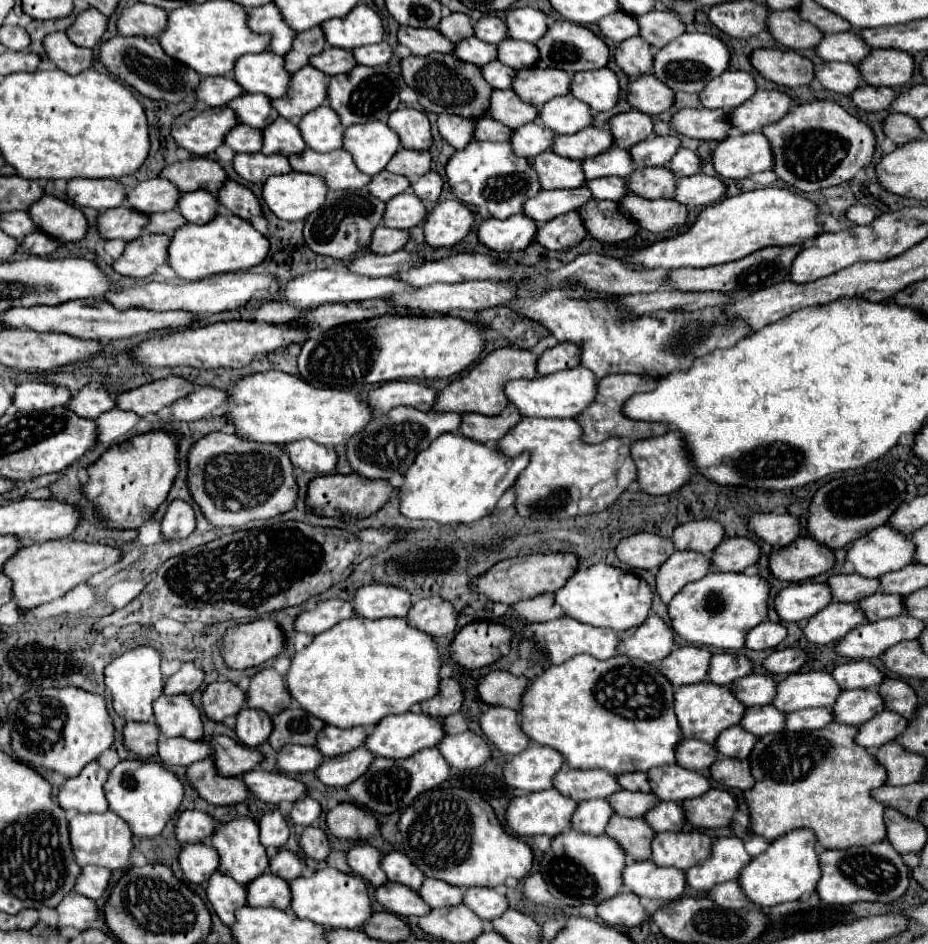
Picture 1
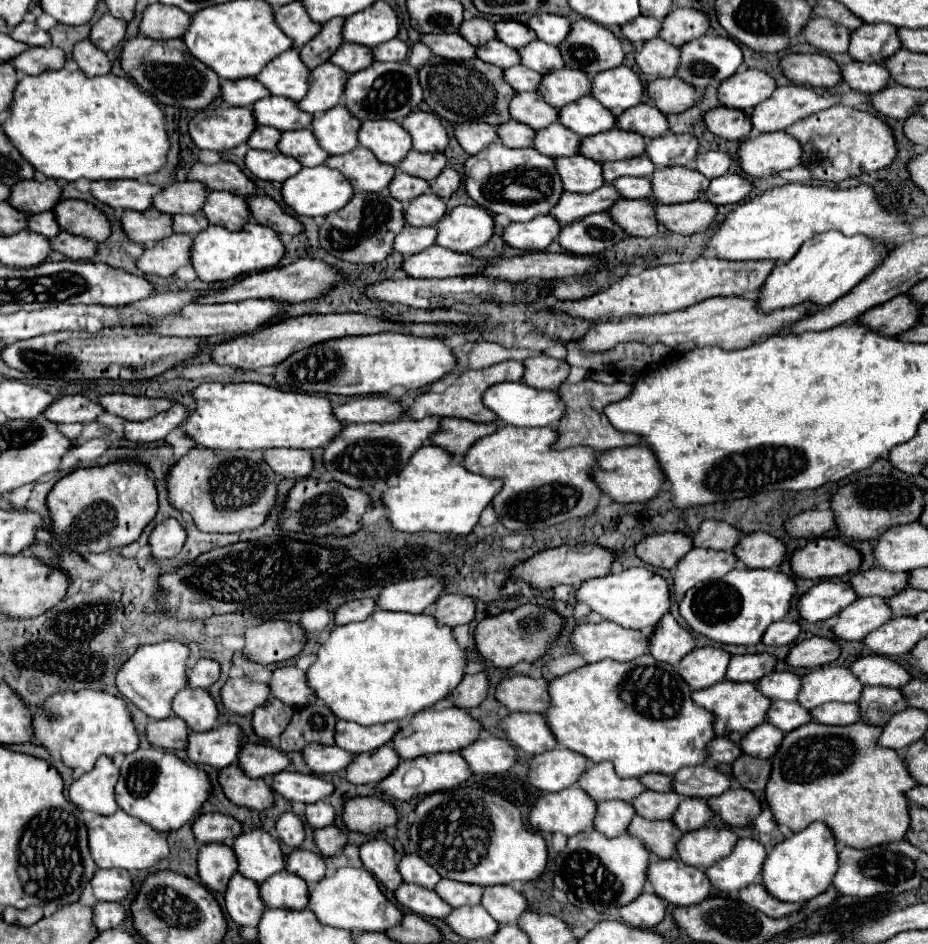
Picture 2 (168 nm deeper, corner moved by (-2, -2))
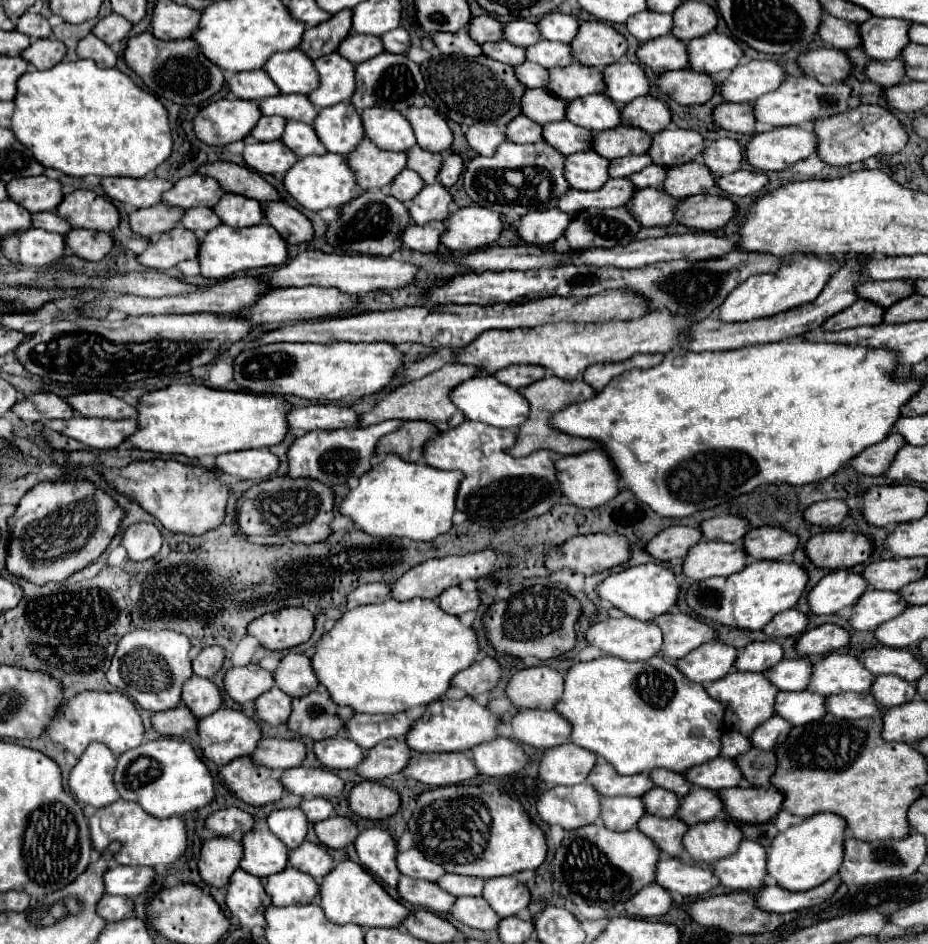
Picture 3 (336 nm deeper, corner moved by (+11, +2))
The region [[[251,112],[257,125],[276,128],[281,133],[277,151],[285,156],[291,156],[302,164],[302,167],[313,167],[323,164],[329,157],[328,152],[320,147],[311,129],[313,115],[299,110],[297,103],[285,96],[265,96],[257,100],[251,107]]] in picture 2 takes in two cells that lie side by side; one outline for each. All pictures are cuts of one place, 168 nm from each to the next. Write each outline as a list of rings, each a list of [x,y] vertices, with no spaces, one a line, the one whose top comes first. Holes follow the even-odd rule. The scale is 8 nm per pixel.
[[[265,96],[251,107],[257,125],[286,130],[311,129],[313,115],[299,110],[297,103],[285,96]]]
[[[312,129],[281,132],[277,151],[298,160],[302,167],[318,166],[329,157],[328,152],[325,152],[316,141]]]

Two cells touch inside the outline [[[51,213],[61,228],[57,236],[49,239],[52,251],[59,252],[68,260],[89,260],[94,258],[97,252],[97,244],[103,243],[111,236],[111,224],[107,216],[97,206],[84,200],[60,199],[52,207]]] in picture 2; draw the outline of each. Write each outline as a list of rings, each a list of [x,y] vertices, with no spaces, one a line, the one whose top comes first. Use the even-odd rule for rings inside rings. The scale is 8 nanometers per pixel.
[[[60,199],[51,213],[61,231],[103,243],[111,236],[111,224],[97,206],[84,200]]]
[[[59,232],[57,236],[49,239],[52,251],[59,252],[68,260],[89,260],[97,252],[97,242],[74,236],[68,232]]]

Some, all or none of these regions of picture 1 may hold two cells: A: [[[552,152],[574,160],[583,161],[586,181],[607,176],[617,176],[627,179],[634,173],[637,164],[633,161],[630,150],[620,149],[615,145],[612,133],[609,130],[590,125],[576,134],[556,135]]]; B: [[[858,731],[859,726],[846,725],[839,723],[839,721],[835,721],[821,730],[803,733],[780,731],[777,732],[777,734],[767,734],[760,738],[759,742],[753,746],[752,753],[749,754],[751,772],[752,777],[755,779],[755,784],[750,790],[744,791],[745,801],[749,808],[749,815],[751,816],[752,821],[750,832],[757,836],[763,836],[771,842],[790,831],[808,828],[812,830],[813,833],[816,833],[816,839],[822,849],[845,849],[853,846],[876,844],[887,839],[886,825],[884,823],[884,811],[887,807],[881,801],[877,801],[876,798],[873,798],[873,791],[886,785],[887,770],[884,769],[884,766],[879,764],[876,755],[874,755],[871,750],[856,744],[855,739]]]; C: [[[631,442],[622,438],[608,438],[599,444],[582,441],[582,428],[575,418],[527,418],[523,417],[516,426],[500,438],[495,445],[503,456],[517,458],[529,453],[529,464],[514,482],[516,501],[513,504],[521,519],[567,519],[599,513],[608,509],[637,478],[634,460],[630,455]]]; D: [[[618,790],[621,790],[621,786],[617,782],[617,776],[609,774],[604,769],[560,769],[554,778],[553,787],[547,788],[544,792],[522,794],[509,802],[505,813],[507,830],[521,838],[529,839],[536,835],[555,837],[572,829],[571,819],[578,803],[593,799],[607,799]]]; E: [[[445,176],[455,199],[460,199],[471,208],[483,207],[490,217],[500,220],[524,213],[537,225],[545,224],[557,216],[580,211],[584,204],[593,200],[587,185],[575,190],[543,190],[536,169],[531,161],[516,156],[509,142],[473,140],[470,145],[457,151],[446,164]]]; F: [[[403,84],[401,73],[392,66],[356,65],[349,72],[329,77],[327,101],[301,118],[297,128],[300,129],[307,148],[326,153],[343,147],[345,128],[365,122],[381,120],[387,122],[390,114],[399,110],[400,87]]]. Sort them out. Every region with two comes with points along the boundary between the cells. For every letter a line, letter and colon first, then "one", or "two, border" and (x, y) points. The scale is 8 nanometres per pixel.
A: two, border (614, 145), (595, 156), (587, 157), (583, 161)
B: one
C: one
D: two, border (553, 787), (571, 797), (577, 803)
E: two, border (542, 190), (530, 197), (522, 205), (523, 212)
F: two, border (329, 104), (338, 116), (345, 127)

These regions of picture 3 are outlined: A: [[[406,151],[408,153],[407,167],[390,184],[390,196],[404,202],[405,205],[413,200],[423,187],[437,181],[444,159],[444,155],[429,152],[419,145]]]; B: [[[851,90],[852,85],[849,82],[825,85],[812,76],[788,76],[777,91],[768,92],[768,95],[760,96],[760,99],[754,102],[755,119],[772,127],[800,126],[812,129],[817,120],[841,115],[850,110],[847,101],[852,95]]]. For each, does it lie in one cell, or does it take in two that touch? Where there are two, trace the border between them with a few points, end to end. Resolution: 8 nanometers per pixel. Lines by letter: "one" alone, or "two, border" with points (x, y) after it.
A: two, border (407, 167), (412, 169), (424, 181), (425, 185)
B: one

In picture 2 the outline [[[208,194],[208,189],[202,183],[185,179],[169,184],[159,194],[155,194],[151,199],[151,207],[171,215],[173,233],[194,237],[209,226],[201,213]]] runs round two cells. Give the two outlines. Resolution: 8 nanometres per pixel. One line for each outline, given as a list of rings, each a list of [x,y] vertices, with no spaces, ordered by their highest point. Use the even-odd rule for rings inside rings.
[[[178,181],[165,186],[151,199],[151,207],[167,215],[190,215],[201,213],[209,191],[202,183]]]
[[[203,213],[190,215],[171,215],[171,231],[173,233],[189,234],[194,237],[198,232],[208,228],[209,223]]]

